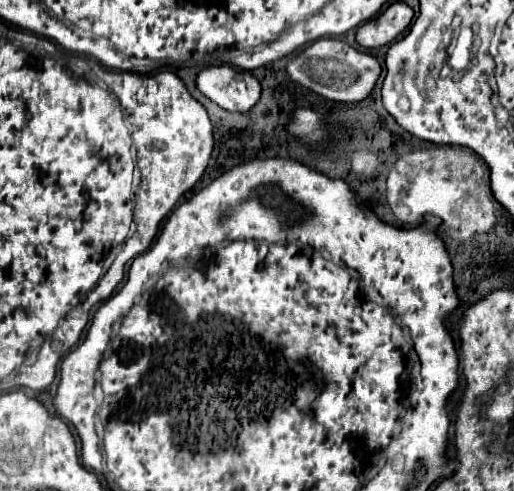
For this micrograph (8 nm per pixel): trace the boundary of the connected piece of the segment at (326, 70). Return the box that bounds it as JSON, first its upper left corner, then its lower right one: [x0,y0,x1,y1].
[287,38,381,104]

